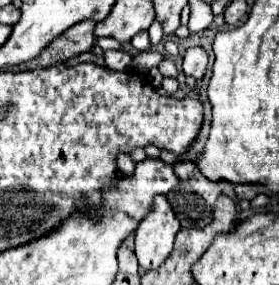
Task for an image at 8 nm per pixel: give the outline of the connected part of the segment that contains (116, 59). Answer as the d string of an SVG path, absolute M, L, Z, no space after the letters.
M105 51L105 63L113 71L129 71L133 67L133 57L125 51Z

